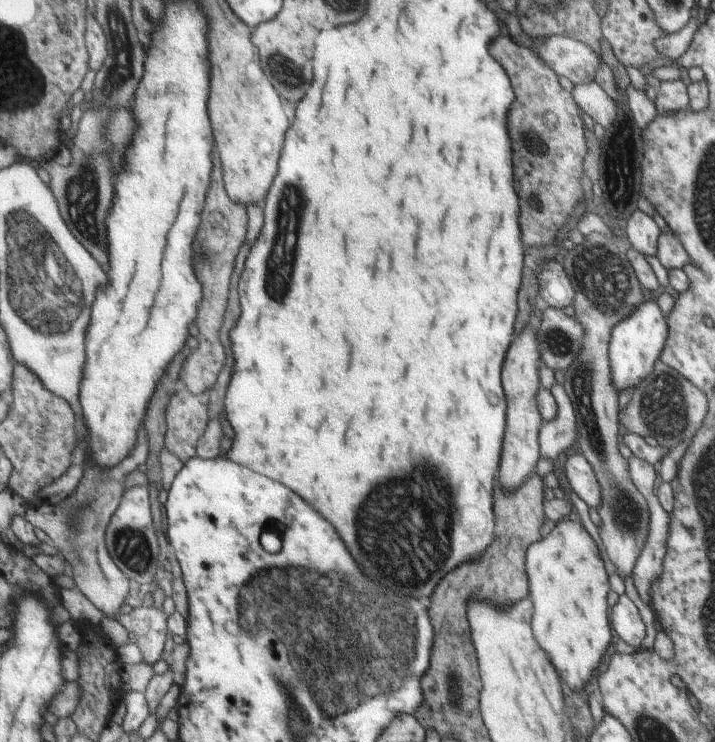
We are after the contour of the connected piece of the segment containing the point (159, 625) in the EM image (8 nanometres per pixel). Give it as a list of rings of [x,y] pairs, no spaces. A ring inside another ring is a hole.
[[[133,607],[126,612],[120,610],[114,615],[114,619],[128,632],[129,640],[139,648],[143,663],[147,663],[150,667],[154,662],[160,659],[161,650],[163,648],[164,634],[166,628],[166,618],[162,611],[153,607]]]

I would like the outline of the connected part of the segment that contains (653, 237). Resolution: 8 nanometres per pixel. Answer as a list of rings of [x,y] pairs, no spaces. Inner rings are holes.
[[[637,209],[626,222],[624,232],[629,247],[639,254],[655,256],[659,245],[660,230],[648,214]]]

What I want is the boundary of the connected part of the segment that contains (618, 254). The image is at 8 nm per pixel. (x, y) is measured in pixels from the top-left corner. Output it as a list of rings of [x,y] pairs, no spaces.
[[[596,232],[584,234],[581,244],[575,244],[565,252],[563,270],[574,290],[570,306],[583,334],[575,358],[565,367],[562,385],[576,420],[575,449],[585,455],[600,485],[600,505],[596,508],[601,520],[598,534],[614,573],[624,579],[632,574],[636,558],[645,544],[649,517],[646,500],[631,482],[628,462],[617,451],[620,439],[617,433],[617,393],[610,375],[608,342],[613,325],[644,301],[642,286],[626,259],[625,250]]]

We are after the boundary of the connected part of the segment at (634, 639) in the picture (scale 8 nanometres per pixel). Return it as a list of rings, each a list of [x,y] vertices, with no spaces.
[[[625,593],[619,595],[613,605],[612,627],[618,638],[634,649],[639,647],[645,636],[645,627],[637,613],[637,608]]]

